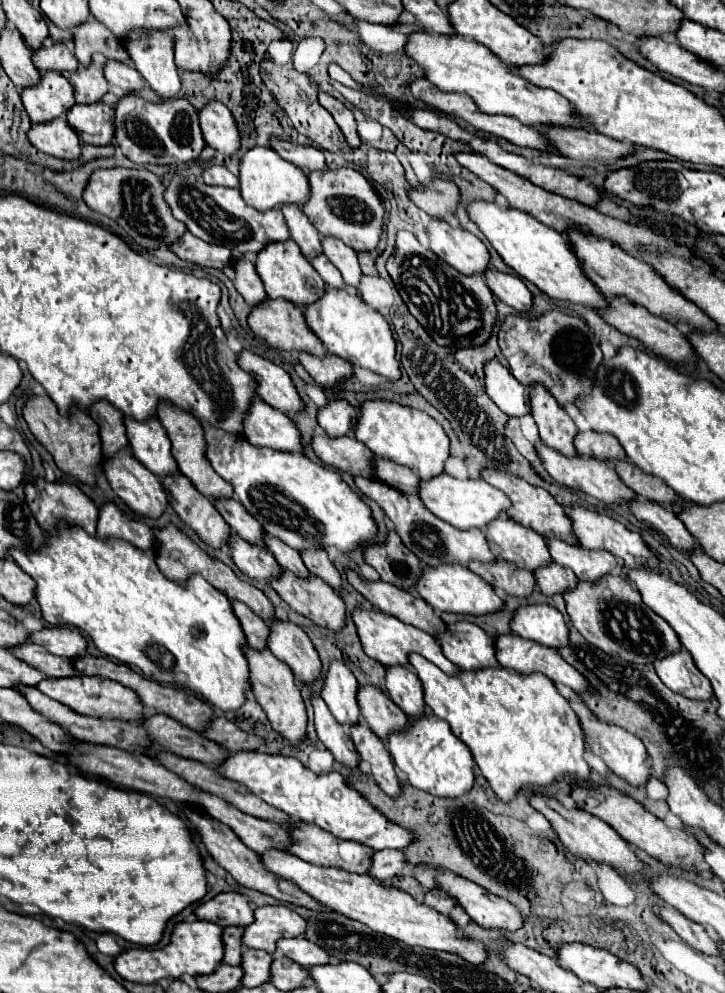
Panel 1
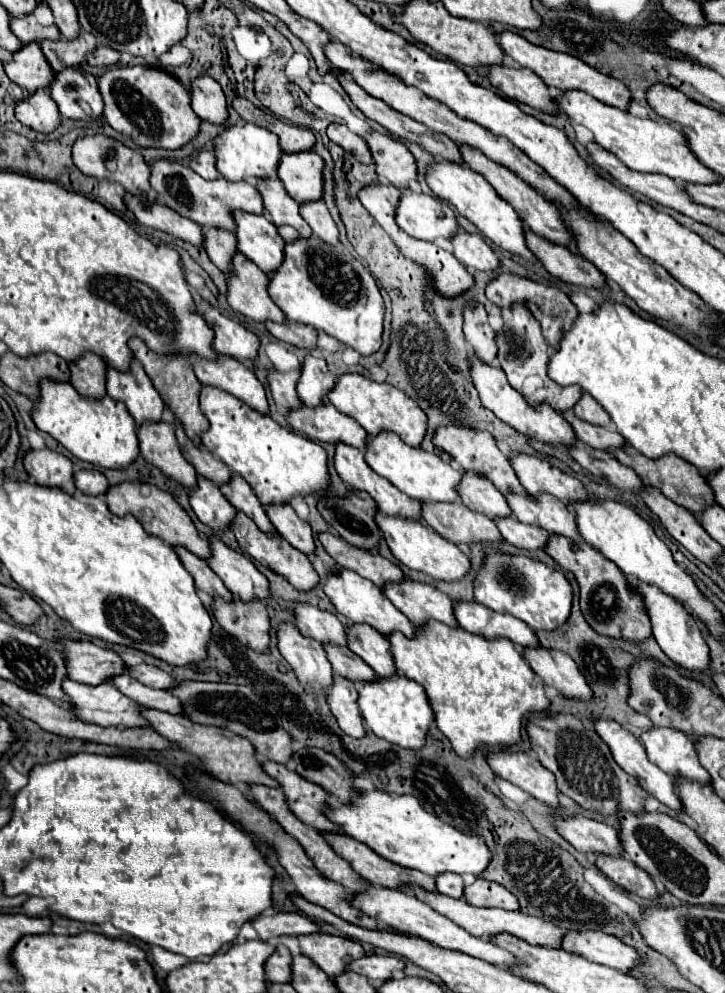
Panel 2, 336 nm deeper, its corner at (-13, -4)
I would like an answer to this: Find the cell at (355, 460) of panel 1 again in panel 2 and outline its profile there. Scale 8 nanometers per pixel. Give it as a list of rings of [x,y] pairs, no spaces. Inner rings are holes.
[[[271,372],[269,376],[269,386],[271,386],[271,396],[279,408],[279,412],[289,414],[291,410],[297,410],[303,406],[297,394],[297,372],[283,374],[283,372]]]

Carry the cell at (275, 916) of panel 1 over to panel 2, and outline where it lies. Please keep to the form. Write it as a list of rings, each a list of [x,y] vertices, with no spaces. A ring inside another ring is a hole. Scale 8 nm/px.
[[[307,934],[299,938],[299,952],[313,960],[327,976],[337,976],[353,958],[365,956],[359,942],[333,934]]]

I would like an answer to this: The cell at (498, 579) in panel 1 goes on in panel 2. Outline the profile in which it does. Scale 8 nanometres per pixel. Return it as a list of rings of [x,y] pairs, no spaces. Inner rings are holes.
[[[461,502],[445,504],[425,504],[423,506],[423,520],[445,540],[453,544],[501,544],[503,536],[497,524],[473,510],[469,510]]]

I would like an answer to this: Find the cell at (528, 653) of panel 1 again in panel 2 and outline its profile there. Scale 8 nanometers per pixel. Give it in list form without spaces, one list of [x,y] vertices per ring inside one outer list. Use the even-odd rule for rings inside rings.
[[[457,602],[455,610],[457,610],[459,626],[471,634],[477,634],[477,636],[483,636],[489,640],[507,638],[513,644],[523,646],[523,648],[539,646],[535,630],[525,626],[525,622],[521,622],[513,616],[497,614],[477,602]]]

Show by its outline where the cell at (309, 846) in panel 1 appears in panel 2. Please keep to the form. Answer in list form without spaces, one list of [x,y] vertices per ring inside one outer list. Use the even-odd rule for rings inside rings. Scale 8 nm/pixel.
[[[407,884],[403,888],[403,892],[409,892],[409,894],[415,894],[421,902],[425,902],[427,906],[431,906],[435,912],[439,914],[445,914],[449,920],[453,920],[457,926],[465,928],[469,934],[473,936],[491,936],[491,934],[497,934],[497,932],[509,932],[513,936],[519,936],[523,940],[527,940],[529,944],[539,944],[539,946],[553,946],[553,948],[559,948],[561,946],[561,936],[563,936],[563,930],[553,926],[551,922],[545,922],[541,918],[535,918],[535,916],[525,916],[521,912],[507,912],[507,910],[499,910],[499,908],[477,908],[477,906],[471,906],[467,904],[465,900],[457,900],[457,898],[449,898],[445,894],[439,894],[439,892],[429,892],[421,886],[413,886],[413,884]]]

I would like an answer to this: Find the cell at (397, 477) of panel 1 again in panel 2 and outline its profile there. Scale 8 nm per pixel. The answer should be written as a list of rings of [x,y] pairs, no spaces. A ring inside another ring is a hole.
[[[325,402],[319,408],[301,406],[301,410],[293,410],[291,414],[287,414],[287,420],[297,432],[309,436],[311,440],[331,444],[343,442],[361,452],[365,452],[367,448],[365,430],[361,430],[357,422],[351,422],[351,418],[345,418],[345,414],[335,410],[331,402]]]

